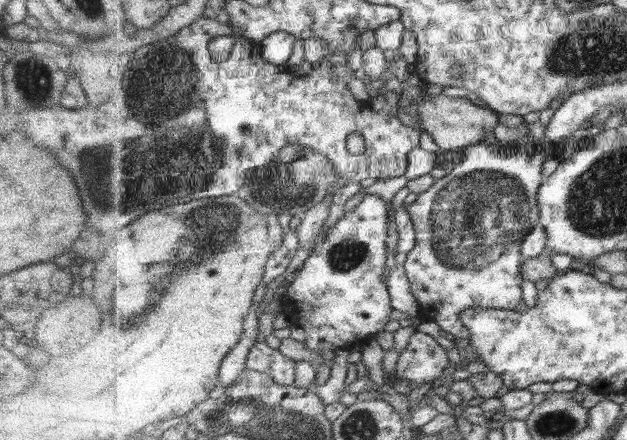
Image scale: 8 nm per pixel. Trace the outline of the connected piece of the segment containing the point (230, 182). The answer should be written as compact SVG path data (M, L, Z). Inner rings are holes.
M202 17L163 40L156 35L147 38L147 44L133 53L124 77L123 92L109 94L103 107L87 105L76 110L63 110L55 106L33 108L19 114L17 127L37 147L55 154L55 158L73 174L85 210L84 230L92 241L106 237L109 230L121 231L130 223L165 207L205 197L235 195L245 186L249 170L267 166L276 160L279 150L289 144L298 144L305 151L327 156L337 169L337 179L347 179L347 183L367 178L397 178L407 172L408 154L421 144L418 123L407 126L376 102L363 104L357 100L347 82L334 80L335 69L329 59L312 64L309 73L297 76L291 69L265 60L258 43L235 35L228 59L215 62L211 58L209 42L215 36L233 35L234 28L229 23ZM353 132L360 132L364 137L365 150L361 155L350 154L345 149L345 138Z

